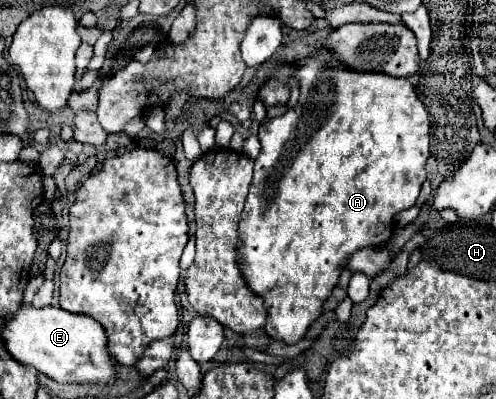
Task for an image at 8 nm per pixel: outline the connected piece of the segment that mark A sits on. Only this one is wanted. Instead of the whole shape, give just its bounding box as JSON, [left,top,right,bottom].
[239,45,429,345]

